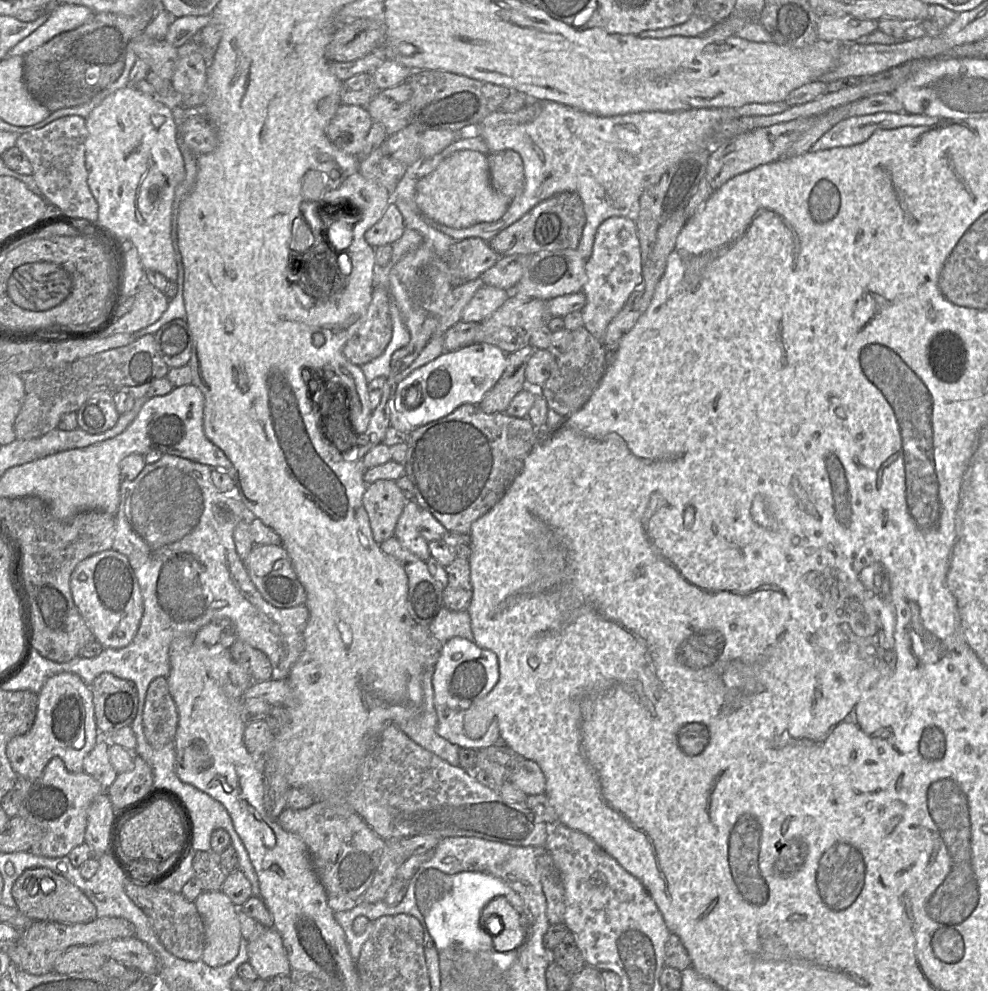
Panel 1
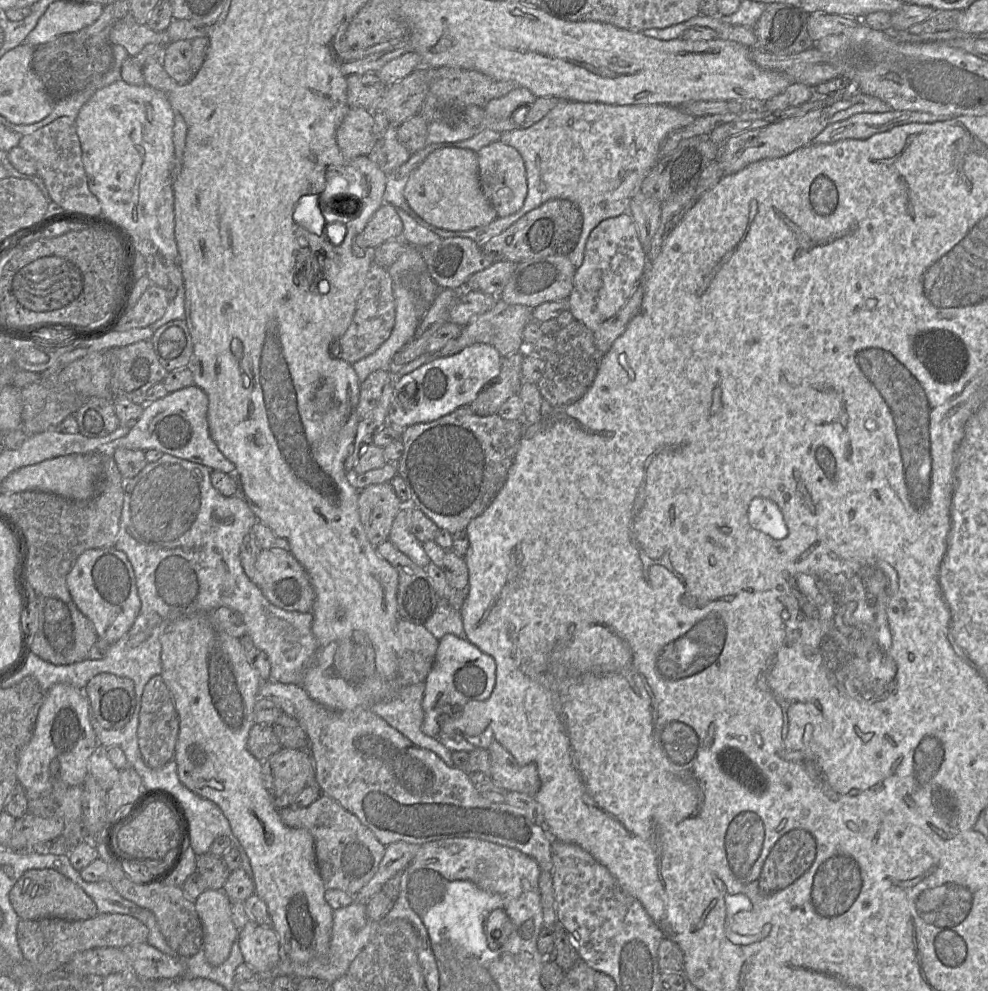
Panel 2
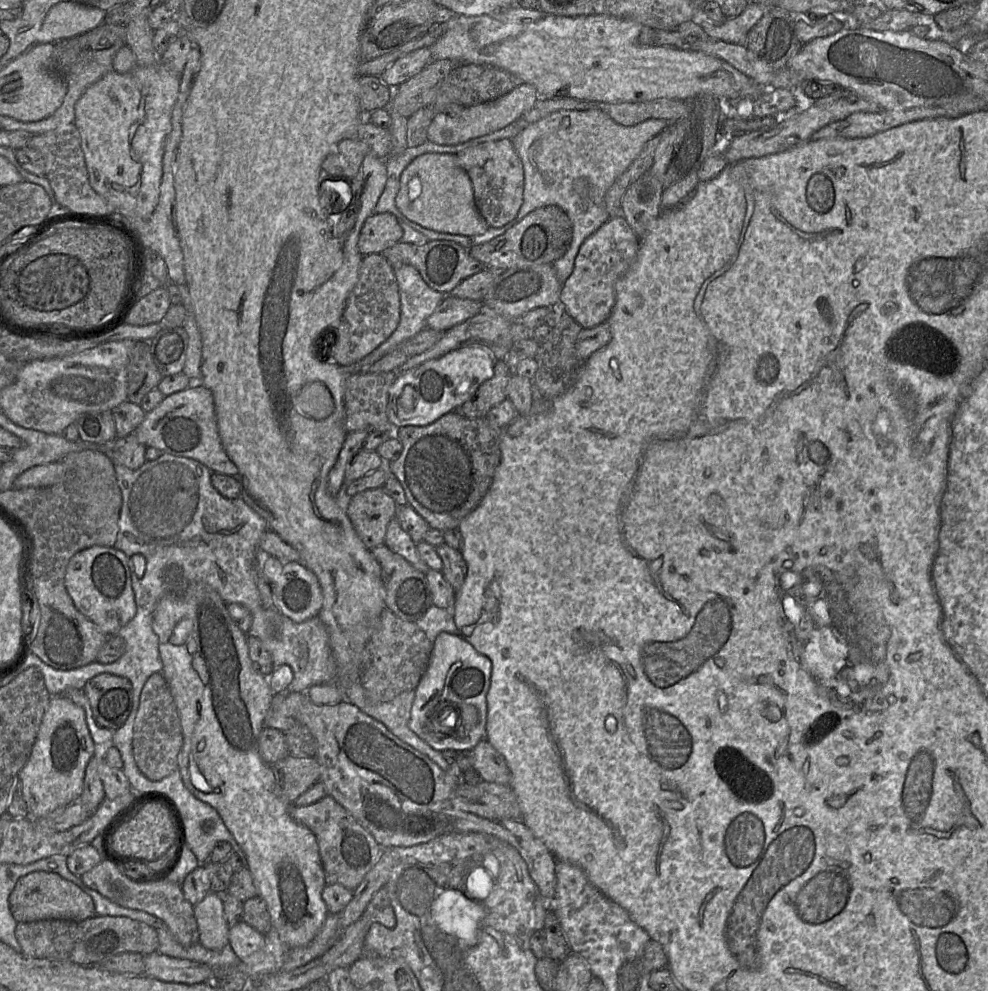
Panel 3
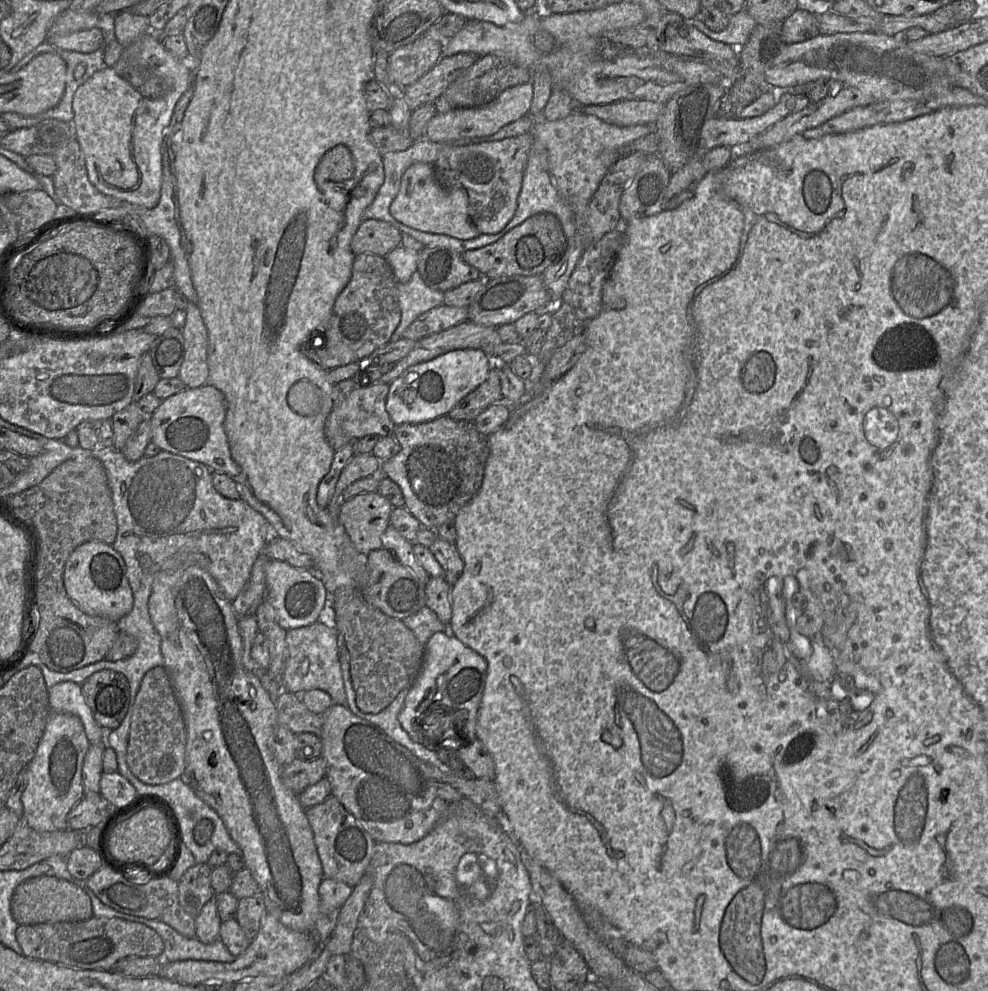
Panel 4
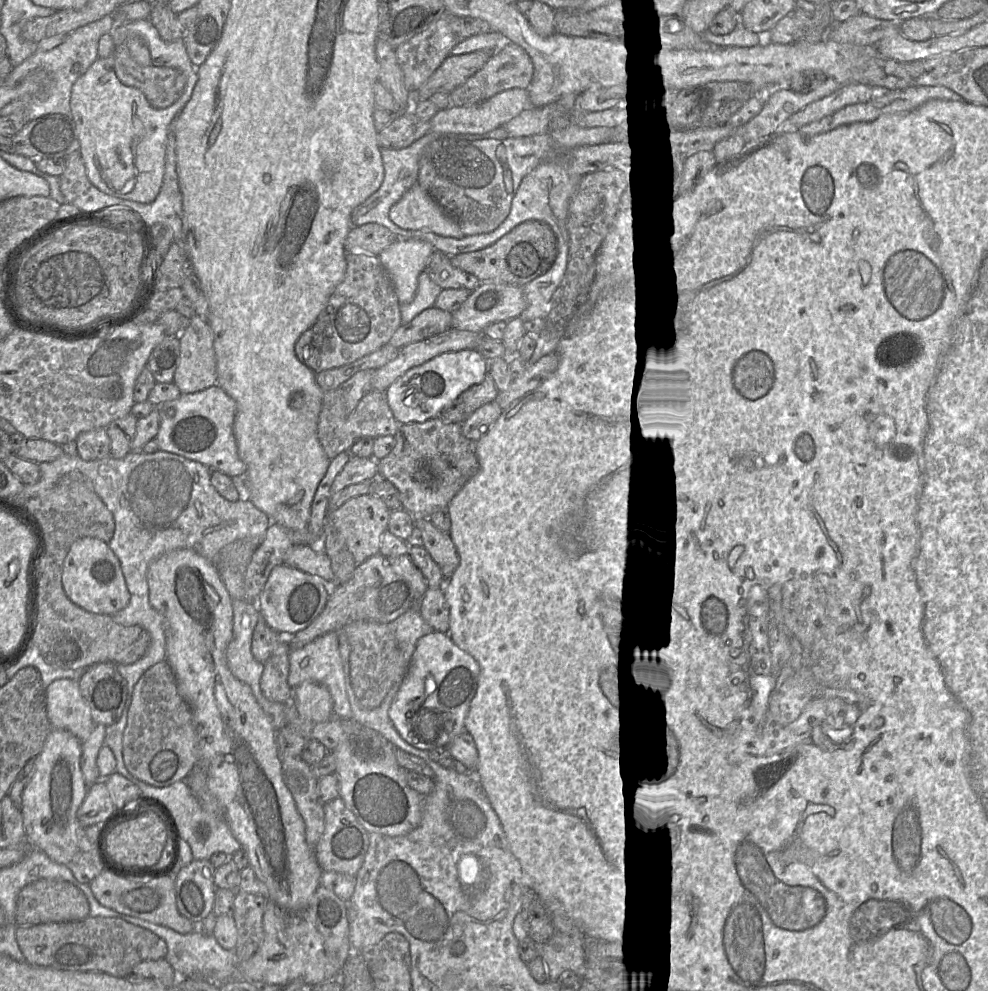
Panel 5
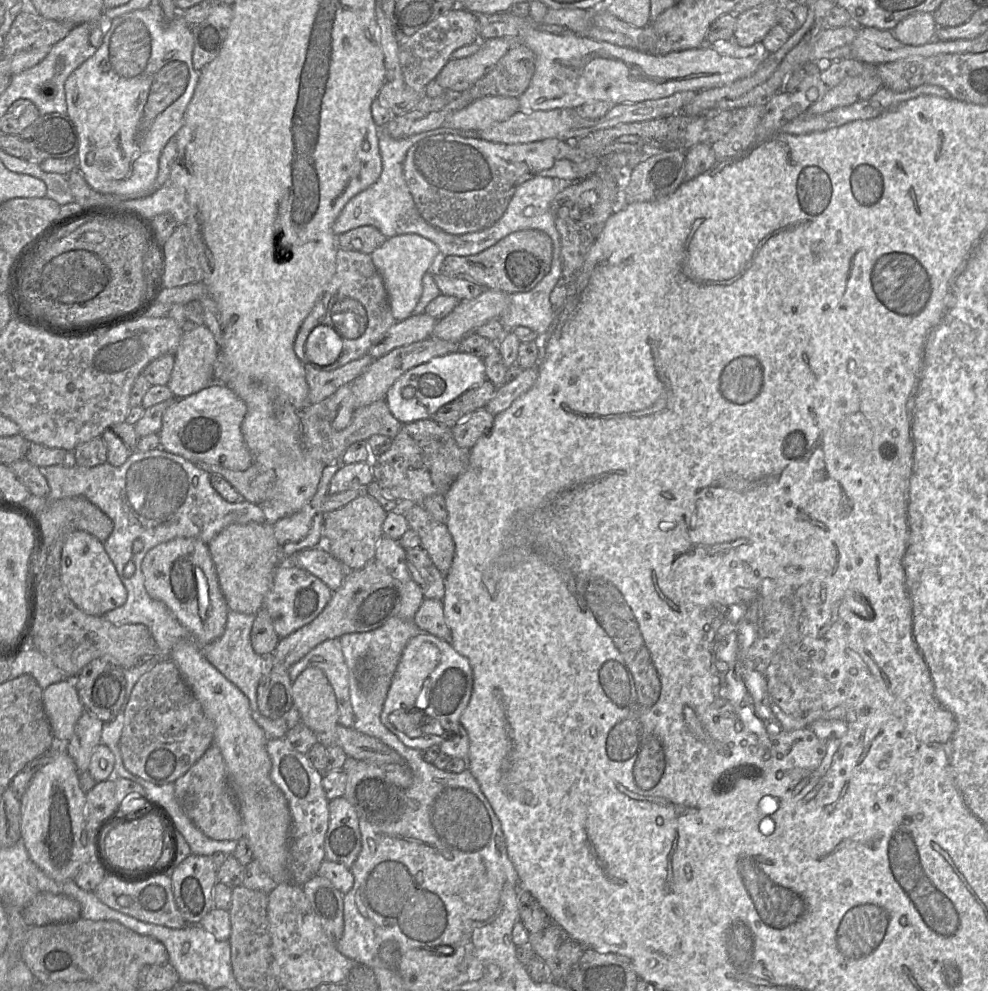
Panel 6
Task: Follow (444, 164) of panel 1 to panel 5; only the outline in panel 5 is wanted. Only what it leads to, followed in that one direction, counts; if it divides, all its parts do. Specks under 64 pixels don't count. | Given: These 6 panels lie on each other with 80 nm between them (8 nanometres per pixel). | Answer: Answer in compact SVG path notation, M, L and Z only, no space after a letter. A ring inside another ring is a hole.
M418 182L390 208L389 216L402 229L423 230L457 239L465 237L457 223Z

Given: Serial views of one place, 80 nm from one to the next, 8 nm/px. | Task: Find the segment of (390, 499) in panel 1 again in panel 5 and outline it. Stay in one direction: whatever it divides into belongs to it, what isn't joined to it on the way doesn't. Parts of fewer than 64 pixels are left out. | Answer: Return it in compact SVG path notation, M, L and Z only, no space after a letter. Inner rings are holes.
M371 493L351 498L335 511L330 512L331 521L344 537L357 565L379 553L382 535L388 528L391 512L381 498Z

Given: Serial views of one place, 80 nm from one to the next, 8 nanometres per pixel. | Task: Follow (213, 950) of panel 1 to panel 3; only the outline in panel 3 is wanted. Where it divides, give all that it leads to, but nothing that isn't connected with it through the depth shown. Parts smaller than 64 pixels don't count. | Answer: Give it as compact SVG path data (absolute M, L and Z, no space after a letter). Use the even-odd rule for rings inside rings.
M210 892L194 906L199 943L209 950L220 950L229 944L229 929L223 911L223 896Z

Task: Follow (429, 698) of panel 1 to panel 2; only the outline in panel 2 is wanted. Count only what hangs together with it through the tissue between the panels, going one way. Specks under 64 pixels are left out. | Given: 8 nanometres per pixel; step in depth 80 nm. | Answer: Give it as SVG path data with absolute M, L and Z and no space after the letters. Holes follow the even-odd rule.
M425 681L404 688L396 697L374 704L370 710L416 746L434 752L446 765L454 767L452 751L422 730L424 691Z

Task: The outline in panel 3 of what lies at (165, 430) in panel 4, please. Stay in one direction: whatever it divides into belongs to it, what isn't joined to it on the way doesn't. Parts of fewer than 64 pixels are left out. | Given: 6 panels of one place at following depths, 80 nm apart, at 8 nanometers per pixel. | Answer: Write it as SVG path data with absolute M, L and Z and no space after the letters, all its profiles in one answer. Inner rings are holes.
M192 383L187 389L164 397L134 431L146 447L160 449L164 453L197 460L212 473L237 477L238 468L229 459L218 433L212 392L201 383Z

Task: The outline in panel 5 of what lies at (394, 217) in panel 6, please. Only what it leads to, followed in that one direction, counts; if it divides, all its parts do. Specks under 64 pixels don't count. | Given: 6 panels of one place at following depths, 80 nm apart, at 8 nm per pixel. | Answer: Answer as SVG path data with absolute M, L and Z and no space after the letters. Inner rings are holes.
M429 132L410 146L402 149L381 148L381 158L384 167L384 179L380 188L357 206L351 214L352 227L359 227L368 223L389 225L392 223L389 212L390 208L397 203L404 194L417 183L419 172L419 160L424 148L442 134Z

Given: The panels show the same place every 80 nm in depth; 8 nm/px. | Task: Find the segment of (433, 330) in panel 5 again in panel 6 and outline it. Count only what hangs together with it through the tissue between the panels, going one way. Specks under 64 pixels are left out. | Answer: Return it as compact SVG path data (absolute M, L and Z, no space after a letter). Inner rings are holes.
M426 313L411 315L394 323L368 350L373 358L380 358L395 348L425 340L432 335L437 320Z

